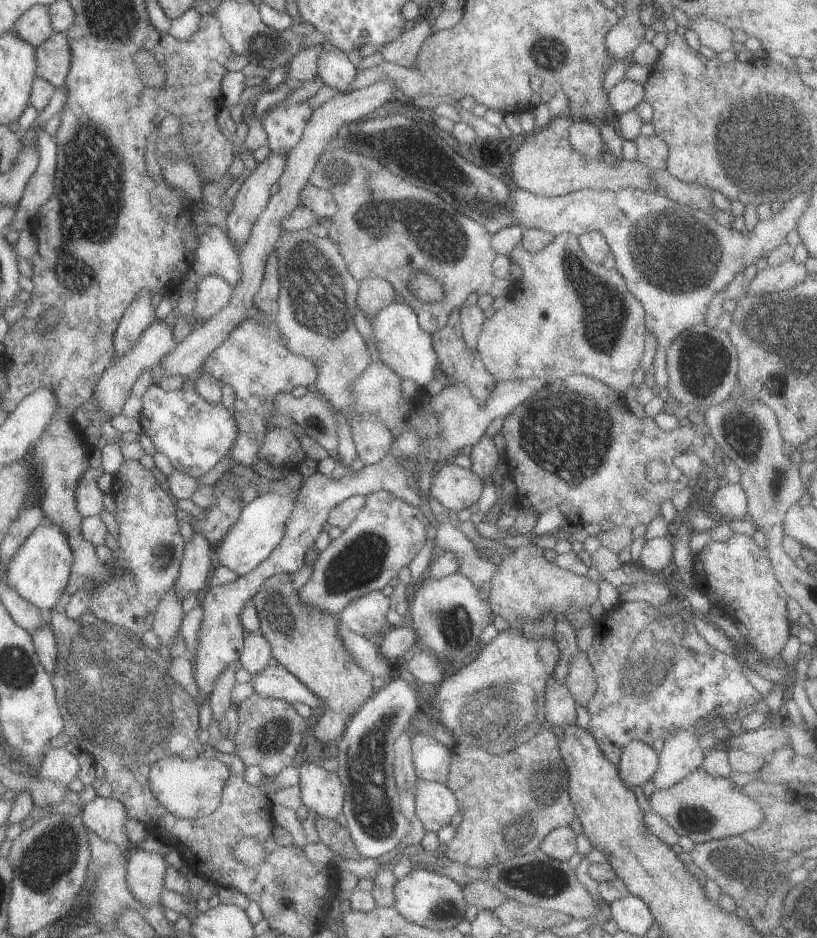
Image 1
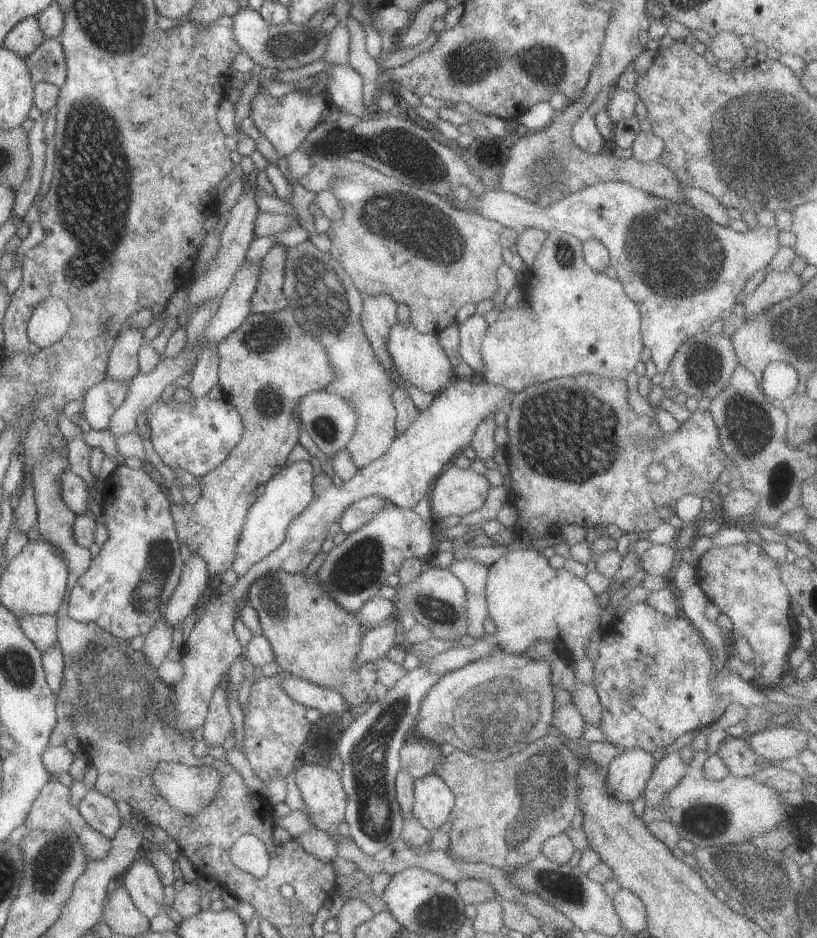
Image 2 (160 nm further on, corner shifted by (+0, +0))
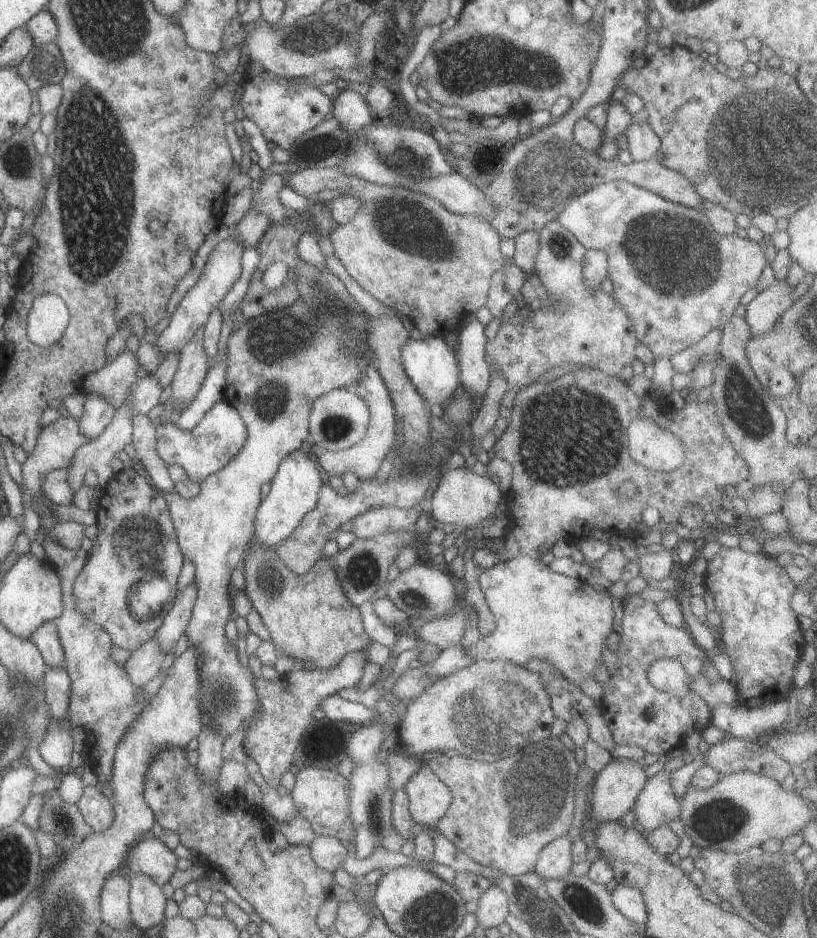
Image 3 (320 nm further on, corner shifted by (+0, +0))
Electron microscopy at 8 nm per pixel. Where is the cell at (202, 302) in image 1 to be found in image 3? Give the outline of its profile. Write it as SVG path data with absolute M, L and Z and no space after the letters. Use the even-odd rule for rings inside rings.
M202 327L178 352L176 371L169 388L174 409L185 410L195 398L208 371L208 360L202 347Z

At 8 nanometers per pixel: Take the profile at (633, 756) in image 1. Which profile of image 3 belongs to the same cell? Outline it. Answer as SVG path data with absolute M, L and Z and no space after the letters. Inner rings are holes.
M617 757L615 761L608 762L592 780L591 799L589 800L589 816L591 829L602 821L619 821L620 818L631 810L636 796L645 784L645 768L638 762L629 758Z

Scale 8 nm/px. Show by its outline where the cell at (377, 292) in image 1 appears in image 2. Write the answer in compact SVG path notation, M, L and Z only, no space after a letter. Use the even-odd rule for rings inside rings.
M387 295L363 296L360 321L364 335L372 348L374 357L379 364L389 372L391 380L399 376L391 362L390 354L386 349L386 340L391 326L397 322L395 309L397 304Z

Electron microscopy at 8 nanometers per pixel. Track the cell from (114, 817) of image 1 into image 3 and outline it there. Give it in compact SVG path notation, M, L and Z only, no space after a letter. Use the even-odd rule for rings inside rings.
M88 785L82 788L76 807L85 824L95 833L105 830L111 824L114 815L112 802L95 786Z

